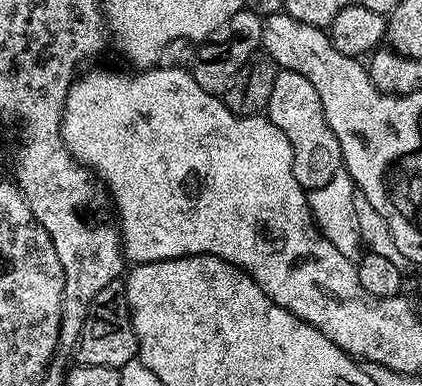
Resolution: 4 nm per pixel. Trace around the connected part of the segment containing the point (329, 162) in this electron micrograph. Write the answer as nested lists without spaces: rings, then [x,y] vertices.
[[[277,70],[266,118],[278,129],[282,129],[286,141],[290,141],[294,157],[294,181],[298,181],[298,185],[305,191],[322,189],[322,185],[326,185],[326,181],[330,181],[330,177],[342,169],[338,137],[334,137],[334,129],[330,129],[326,113],[322,113],[318,89],[314,89],[314,85],[310,85],[302,73]]]

